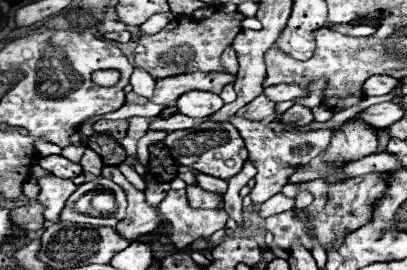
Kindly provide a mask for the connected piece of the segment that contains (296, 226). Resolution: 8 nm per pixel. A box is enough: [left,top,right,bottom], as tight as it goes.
[266,211,312,251]

